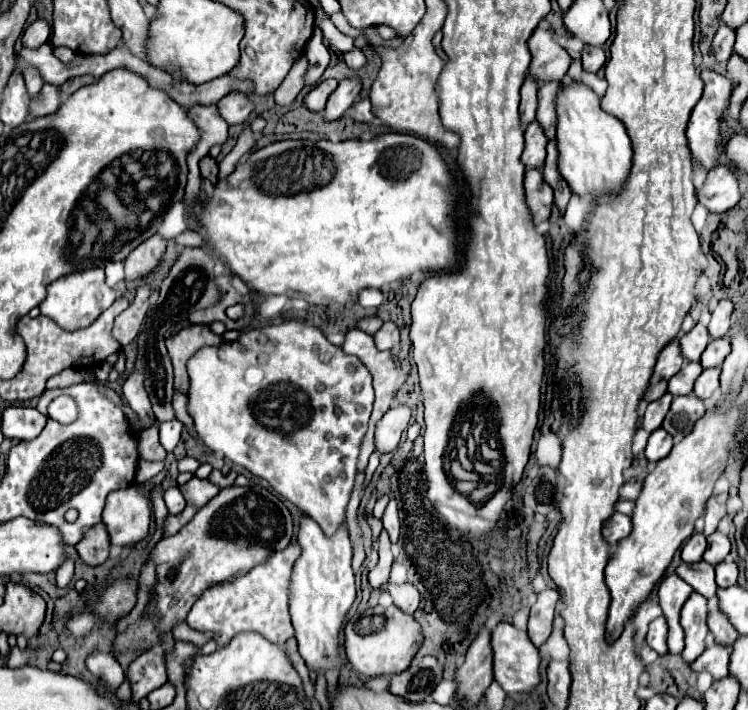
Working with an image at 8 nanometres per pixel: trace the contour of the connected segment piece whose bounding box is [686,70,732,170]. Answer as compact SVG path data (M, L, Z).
M702 70L702 80L704 80L704 94L702 98L698 100L698 104L694 106L692 110L692 116L690 116L690 122L688 122L688 142L690 142L690 150L692 150L692 156L706 168L706 170L712 170L716 164L718 164L718 158L722 156L722 142L720 142L720 114L724 112L724 108L728 106L728 98L730 98L730 92L732 92L732 82L714 72L714 70Z

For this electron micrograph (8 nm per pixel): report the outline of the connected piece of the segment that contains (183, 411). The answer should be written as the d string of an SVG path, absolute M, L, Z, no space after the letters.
M174 390L174 400L172 400L172 404L174 404L176 420L180 420L184 426L188 426L190 434L194 434L194 428L192 428L192 418L190 418L190 414L188 414L188 406L186 406L186 394L182 394L182 392Z

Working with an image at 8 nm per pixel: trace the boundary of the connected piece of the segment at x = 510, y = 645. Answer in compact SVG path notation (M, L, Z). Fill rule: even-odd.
M500 622L494 630L492 630L492 652L494 652L494 680L502 686L502 690L506 694L510 692L530 692L532 688L536 688L536 684L540 682L540 674L538 674L538 666L540 666L540 656L538 656L538 648L528 640L528 634L514 628L508 622Z

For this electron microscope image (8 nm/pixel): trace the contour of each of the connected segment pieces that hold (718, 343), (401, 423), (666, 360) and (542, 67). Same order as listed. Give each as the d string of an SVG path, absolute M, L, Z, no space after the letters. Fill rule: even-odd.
M726 338L712 340L706 346L706 350L704 350L702 358L700 358L700 364L702 364L702 368L712 368L712 366L716 368L716 366L720 366L724 362L724 358L728 354L730 354L730 342Z
M394 406L382 416L382 420L378 420L374 430L374 446L380 454L392 452L398 446L400 434L408 428L410 414L412 410L408 406Z
M678 340L670 342L662 354L658 356L658 362L654 366L654 372L650 376L650 388L646 390L646 396L642 400L646 402L654 402L658 398L662 398L666 394L666 386L668 386L668 380L680 370L684 358L680 354L680 346L678 346Z
M536 28L528 40L528 50L532 54L532 62L528 68L528 74L532 78L536 78L540 84L564 80L572 58L560 44L554 42L550 28Z

